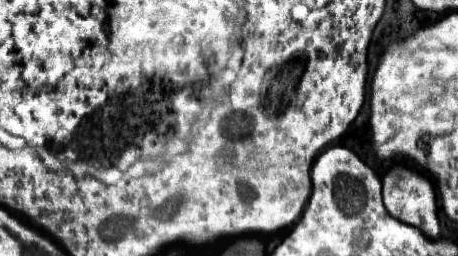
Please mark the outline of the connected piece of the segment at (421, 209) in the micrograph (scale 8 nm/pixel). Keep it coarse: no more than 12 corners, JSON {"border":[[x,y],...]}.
{"border":[[393,165],[383,177],[385,209],[439,237],[431,181]]}

